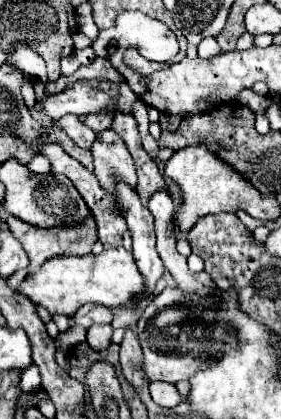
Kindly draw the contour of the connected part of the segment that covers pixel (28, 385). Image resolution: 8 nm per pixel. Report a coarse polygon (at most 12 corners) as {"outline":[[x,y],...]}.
{"outline":[[38,367],[22,371],[20,391],[32,393],[40,387]]}

